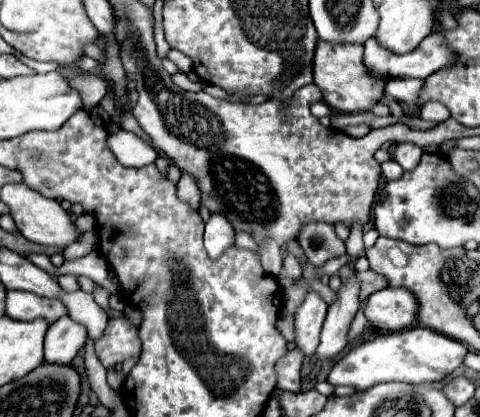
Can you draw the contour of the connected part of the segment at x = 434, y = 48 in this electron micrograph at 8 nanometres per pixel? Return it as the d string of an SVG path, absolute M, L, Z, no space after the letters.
M432 32L430 36L426 36L420 42L420 46L414 48L412 52L408 52L408 54L394 54L390 50L382 48L378 44L378 40L374 40L374 38L368 40L368 44L364 44L364 48L366 48L364 64L370 68L372 74L384 76L384 78L420 78L420 80L424 80L430 74L434 74L434 72L438 72L442 68L452 66L456 62L456 58L458 58L458 54L452 48L448 48L446 38L440 32Z

